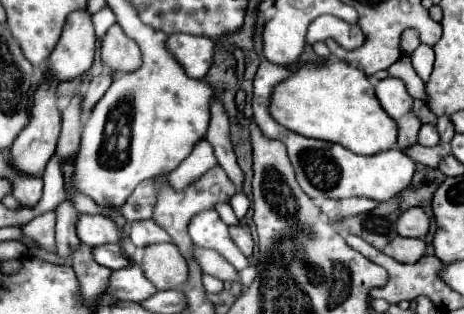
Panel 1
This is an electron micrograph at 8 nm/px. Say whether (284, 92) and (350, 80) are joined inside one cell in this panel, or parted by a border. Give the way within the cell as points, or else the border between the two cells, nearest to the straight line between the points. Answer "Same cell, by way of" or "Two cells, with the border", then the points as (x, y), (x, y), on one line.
Same cell, by way of (339, 88)

